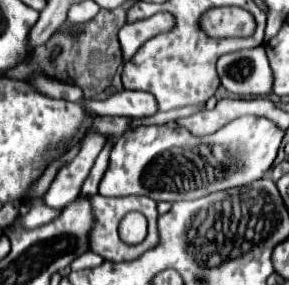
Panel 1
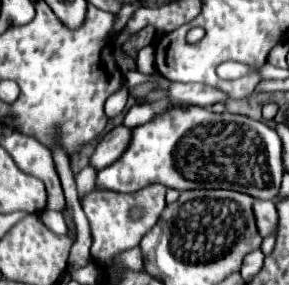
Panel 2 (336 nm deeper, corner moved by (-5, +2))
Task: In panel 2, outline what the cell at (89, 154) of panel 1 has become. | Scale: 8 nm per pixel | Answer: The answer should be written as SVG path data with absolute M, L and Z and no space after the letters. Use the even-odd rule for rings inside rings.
M122 124L116 126L114 130L110 130L98 142L98 146L96 146L96 150L94 150L92 158L90 158L90 166L96 168L96 170L110 166L116 160L116 156L120 156L124 152L124 148L126 148L126 144L130 140L130 132L132 130L126 128L126 126L122 126Z

